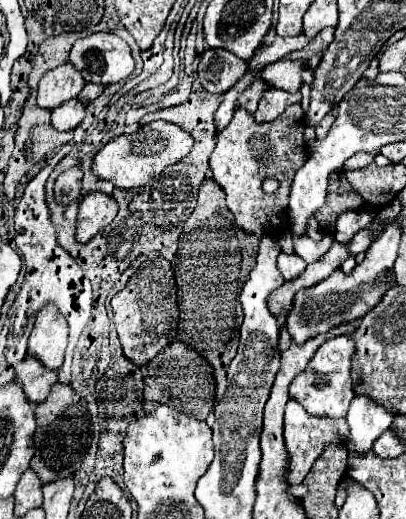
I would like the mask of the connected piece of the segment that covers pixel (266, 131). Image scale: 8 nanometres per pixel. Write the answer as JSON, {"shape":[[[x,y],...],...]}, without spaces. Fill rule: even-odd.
{"shape":[[[300,103],[286,107],[286,111],[270,123],[254,123],[254,117],[248,111],[238,109],[230,125],[218,133],[216,147],[210,155],[212,179],[226,193],[226,207],[232,211],[236,225],[262,239],[264,235],[282,237],[290,231],[288,223],[288,195],[292,187],[294,173],[306,163],[306,143],[304,143],[306,119]],[[264,179],[278,179],[278,189],[274,193],[264,193]]]}

